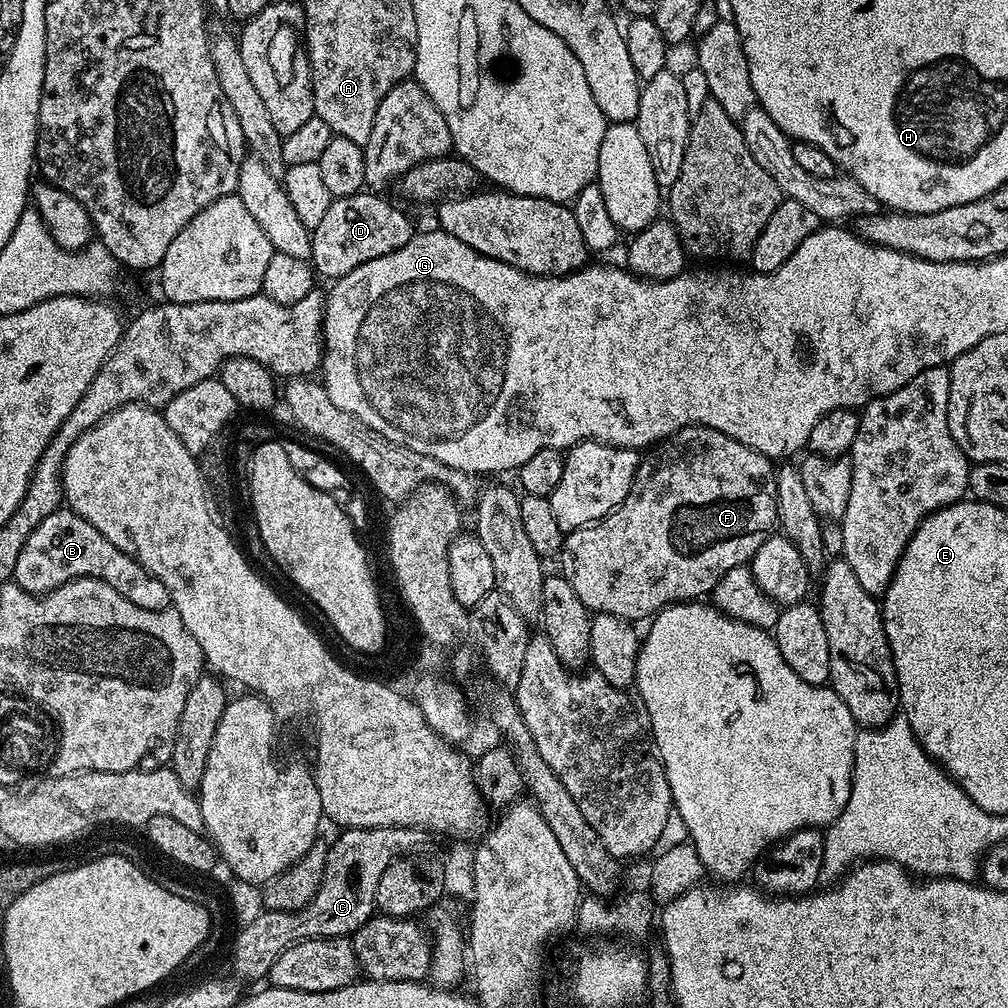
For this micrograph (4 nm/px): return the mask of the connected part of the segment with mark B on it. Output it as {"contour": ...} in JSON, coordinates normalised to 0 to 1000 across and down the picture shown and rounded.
{"contour":[[[61,502],[54,510],[42,514],[30,534],[26,534],[26,542],[22,542],[22,550],[18,550],[18,562],[14,562],[12,575],[31,591],[43,591],[45,587],[52,587],[58,581],[82,571],[91,571],[113,581],[121,593],[133,597],[133,601],[141,601],[141,605],[156,607],[171,597],[165,581],[148,569],[133,552],[117,546],[117,542],[113,542],[109,534],[97,530],[85,514],[66,502]]]}

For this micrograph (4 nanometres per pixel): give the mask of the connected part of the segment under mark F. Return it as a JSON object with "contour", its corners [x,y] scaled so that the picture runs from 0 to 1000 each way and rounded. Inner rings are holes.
{"contour":[[[685,421],[682,425],[674,425],[662,437],[654,438],[642,451],[636,455],[633,466],[629,470],[629,478],[625,482],[625,490],[621,490],[618,498],[604,512],[598,512],[590,520],[582,520],[573,526],[563,529],[560,540],[556,543],[554,549],[555,566],[562,573],[562,577],[565,577],[565,581],[569,581],[569,589],[573,589],[573,593],[577,593],[584,608],[600,607],[601,609],[609,609],[618,615],[634,617],[634,615],[640,614],[639,616],[642,616],[650,611],[655,604],[662,603],[664,599],[687,597],[691,593],[701,592],[709,579],[721,567],[737,560],[742,560],[752,546],[752,542],[756,542],[756,538],[760,538],[771,523],[770,464],[767,457],[763,453],[757,452],[756,449],[750,448],[744,442],[716,431],[716,427],[708,427],[698,421]]]}

